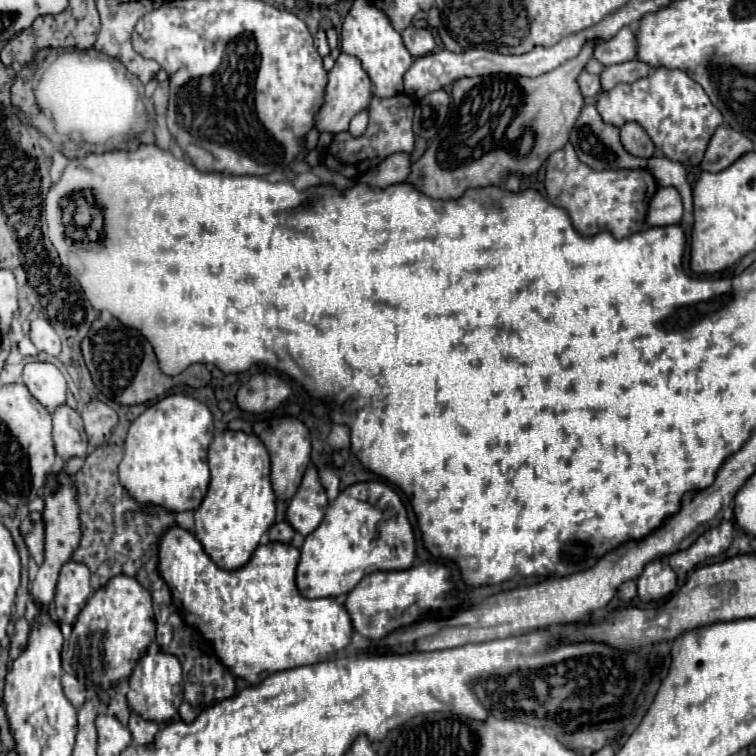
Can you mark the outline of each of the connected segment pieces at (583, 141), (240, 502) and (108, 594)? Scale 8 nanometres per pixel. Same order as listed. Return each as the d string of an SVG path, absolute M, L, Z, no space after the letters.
M584 105L572 133L570 133L570 143L576 149L576 155L582 163L586 163L592 169L638 169L638 167L646 167L648 159L646 157L634 157L630 155L622 143L620 143L620 129L604 123L602 117L598 115L594 105Z
M224 431L214 437L208 449L208 465L210 465L210 487L202 501L202 505L194 511L196 519L196 539L204 545L204 551L210 555L214 563L222 569L238 569L248 563L254 549L260 543L260 537L272 527L276 517L276 497L270 485L270 457L266 447L256 435L246 435L242 431Z
M118 575L110 579L104 587L100 587L92 599L86 603L86 607L80 611L78 621L74 623L74 633L82 633L88 627L102 631L102 671L100 673L100 685L116 683L120 679L130 677L134 663L146 653L148 645L154 641L156 635L156 623L152 613L152 597L146 589L140 587L140 583L132 577Z

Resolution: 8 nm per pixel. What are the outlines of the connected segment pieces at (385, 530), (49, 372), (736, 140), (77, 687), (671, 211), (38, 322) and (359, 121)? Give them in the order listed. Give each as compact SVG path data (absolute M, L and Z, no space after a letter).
M366 481L366 483L354 483L346 487L326 509L324 521L316 531L312 531L304 545L302 545L302 557L296 569L296 585L300 593L308 599L318 597L340 597L350 593L358 581L374 571L400 571L410 569L416 559L416 541L412 527L408 523L406 507L398 493L380 481Z
M28 363L24 367L24 385L50 413L66 403L66 379L62 371L52 363Z
M722 125L712 135L710 145L706 149L706 157L700 163L700 169L718 173L718 171L730 167L746 151L752 151L752 141L746 135L742 135L740 131L734 131L728 125Z
M64 673L64 675L62 675L62 687L64 687L64 693L66 693L68 701L70 701L76 709L80 709L80 707L84 705L84 701L86 701L86 689L84 689L84 685L82 685L74 675Z
M660 187L648 207L648 225L674 225L682 219L682 197L676 187Z
M34 319L30 323L28 337L38 347L38 351L44 351L44 353L48 353L52 357L56 357L60 353L58 333L50 327L50 323L46 323L46 319Z
M360 111L360 113L350 121L348 133L354 135L354 137L360 137L360 135L366 131L366 125L368 125L368 111Z

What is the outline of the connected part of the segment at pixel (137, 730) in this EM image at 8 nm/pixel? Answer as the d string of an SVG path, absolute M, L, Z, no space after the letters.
M132 713L130 715L130 731L132 731L132 739L136 745L148 745L154 741L154 735L158 733L158 725Z

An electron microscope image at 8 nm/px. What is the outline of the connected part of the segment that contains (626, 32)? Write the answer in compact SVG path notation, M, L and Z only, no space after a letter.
M624 27L612 39L602 41L596 47L594 57L602 65L616 65L616 63L624 63L624 61L636 59L636 53L638 53L636 27Z

